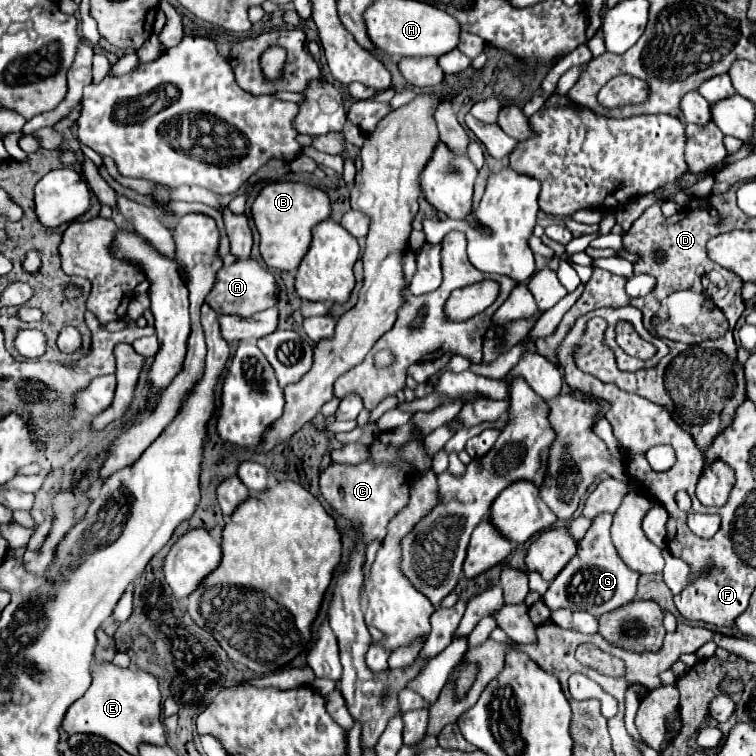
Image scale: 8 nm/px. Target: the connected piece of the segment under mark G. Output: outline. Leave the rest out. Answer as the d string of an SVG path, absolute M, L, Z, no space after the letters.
M602 513L594 517L594 523L586 531L586 535L578 541L576 557L562 569L562 573L550 583L548 591L544 593L544 603L550 607L550 611L558 607L568 607L576 611L592 613L594 617L614 611L626 603L630 603L636 595L638 587L638 573L624 565L624 561L618 557L612 541L610 541L610 523L612 515Z

